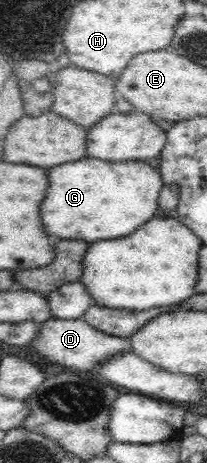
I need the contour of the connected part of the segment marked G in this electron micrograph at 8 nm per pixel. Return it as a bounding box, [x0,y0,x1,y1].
[41,157,164,242]

